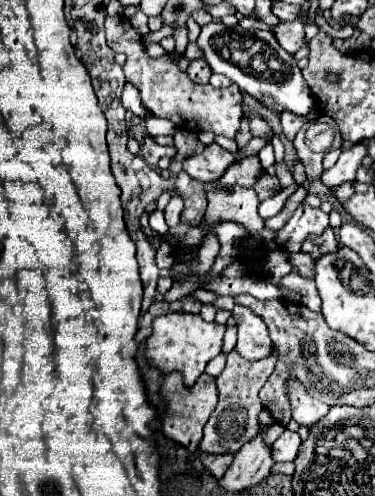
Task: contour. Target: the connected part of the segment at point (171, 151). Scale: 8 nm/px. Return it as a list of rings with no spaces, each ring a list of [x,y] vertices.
[[[147,137],[145,139],[145,145],[141,147],[141,155],[143,155],[143,159],[149,163],[149,165],[157,165],[157,161],[161,159],[161,157],[173,157],[177,153],[177,149],[175,147],[161,147],[161,145],[157,145],[151,137]]]

